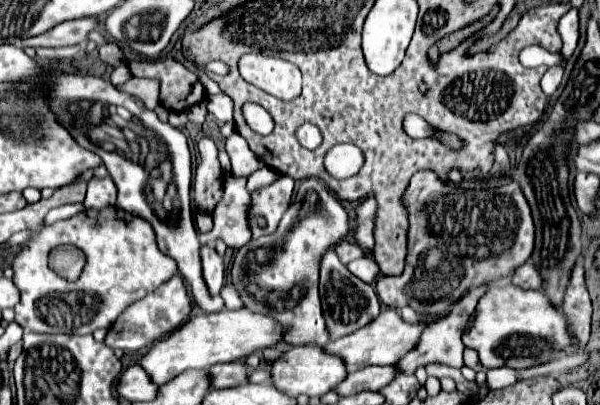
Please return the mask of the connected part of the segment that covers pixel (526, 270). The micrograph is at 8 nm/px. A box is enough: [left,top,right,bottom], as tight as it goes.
[511,263,543,289]

